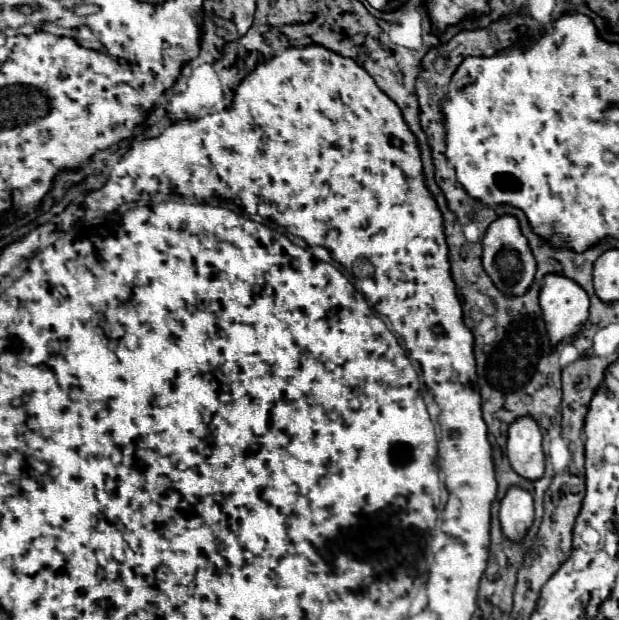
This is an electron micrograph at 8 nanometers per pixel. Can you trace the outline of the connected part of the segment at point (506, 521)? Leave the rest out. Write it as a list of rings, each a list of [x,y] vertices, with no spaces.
[[[510,487],[500,501],[500,525],[510,541],[520,541],[534,521],[532,495],[522,487]]]

